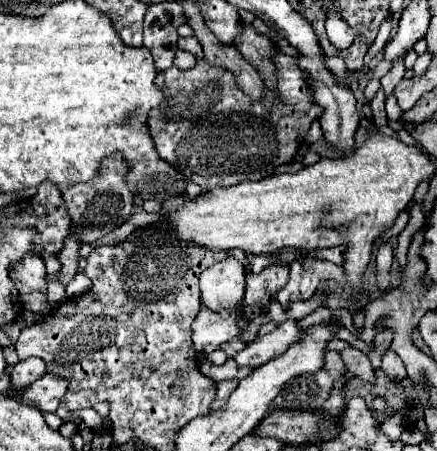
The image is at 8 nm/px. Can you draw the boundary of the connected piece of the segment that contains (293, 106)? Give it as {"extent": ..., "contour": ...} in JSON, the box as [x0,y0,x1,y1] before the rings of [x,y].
{"extent":[147,51,321,191],"contour":[[[279,51],[275,65],[279,65],[279,77],[275,85],[277,91],[267,89],[261,101],[245,97],[235,81],[235,73],[223,67],[207,65],[205,59],[199,59],[197,65],[187,71],[173,65],[171,69],[157,73],[155,85],[163,89],[163,101],[151,109],[147,121],[159,157],[171,163],[187,181],[197,183],[203,191],[213,187],[231,187],[243,181],[259,181],[263,177],[271,177],[281,165],[293,161],[303,137],[309,131],[309,125],[319,117],[321,109],[311,103],[305,75],[297,67],[297,57]]]}

